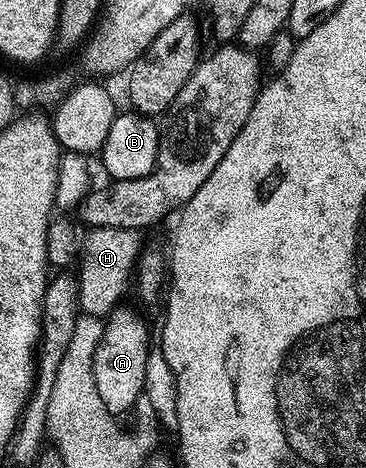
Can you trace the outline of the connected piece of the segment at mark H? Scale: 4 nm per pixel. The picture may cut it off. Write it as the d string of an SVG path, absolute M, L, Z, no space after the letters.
M90 228L87 233L81 243L81 271L77 273L79 307L84 313L103 319L122 302L120 299L126 289L128 292L143 243L140 243L140 234L136 230Z

